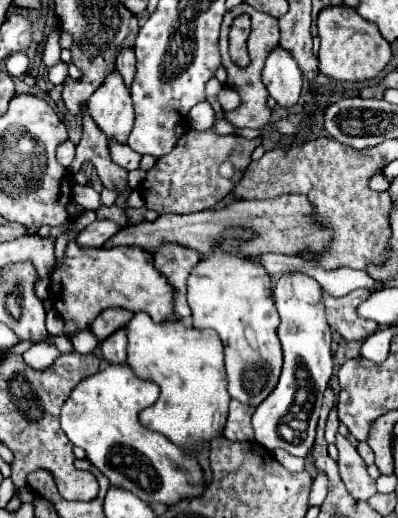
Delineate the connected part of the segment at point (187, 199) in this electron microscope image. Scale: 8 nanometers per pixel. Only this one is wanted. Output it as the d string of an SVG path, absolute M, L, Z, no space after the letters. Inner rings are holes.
M191 129L185 133L175 149L157 159L157 163L147 171L145 181L139 187L139 193L145 201L147 209L161 213L195 213L213 207L237 183L237 175L243 175L247 165L251 163L253 149L263 141L263 137L247 141L237 135L217 135L215 131L195 131ZM229 161L233 165L233 177L223 177L219 173L221 163Z

